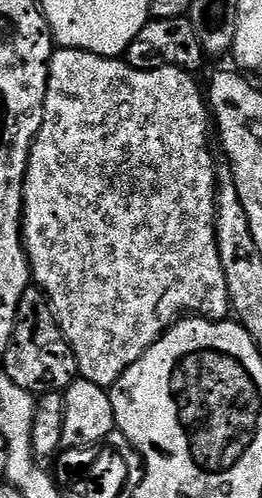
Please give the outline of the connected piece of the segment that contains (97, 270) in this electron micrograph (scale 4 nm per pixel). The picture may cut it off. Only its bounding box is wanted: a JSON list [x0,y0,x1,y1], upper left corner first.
[22,49,232,388]

